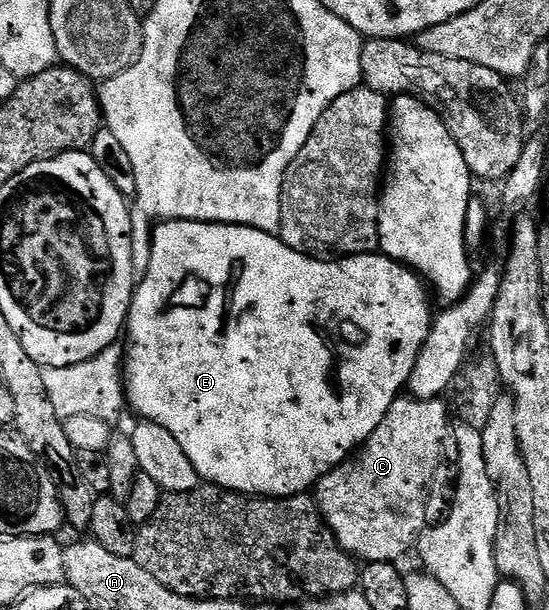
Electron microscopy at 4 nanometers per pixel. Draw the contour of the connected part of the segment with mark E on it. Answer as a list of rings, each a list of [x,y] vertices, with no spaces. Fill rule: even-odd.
[[[163,220],[151,234],[151,255],[147,271],[138,279],[125,327],[125,402],[144,422],[161,424],[173,432],[185,456],[197,468],[204,483],[265,498],[288,498],[308,493],[319,479],[346,462],[373,436],[385,412],[404,393],[413,364],[425,344],[433,321],[432,299],[422,278],[402,262],[382,252],[350,254],[348,258],[324,260],[289,248],[283,239],[248,226],[227,226],[224,222],[176,222]]]

